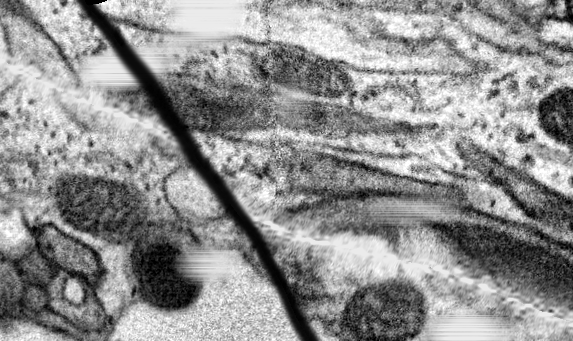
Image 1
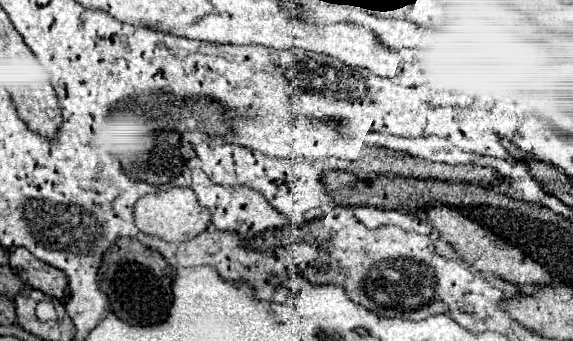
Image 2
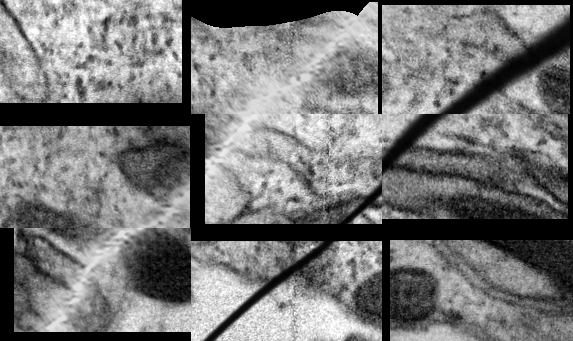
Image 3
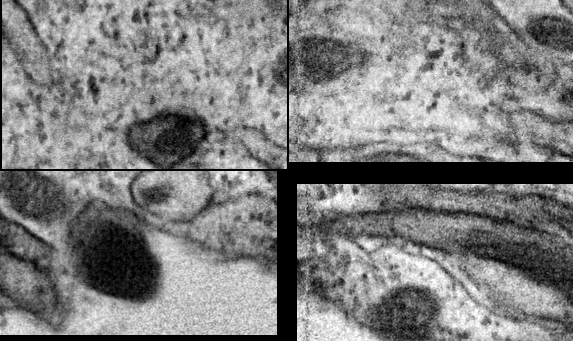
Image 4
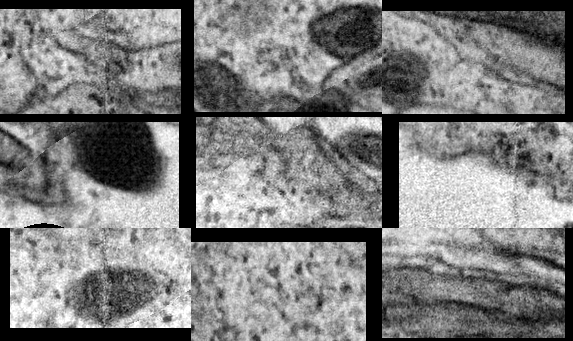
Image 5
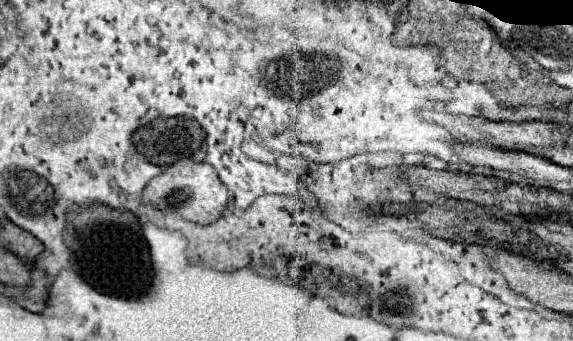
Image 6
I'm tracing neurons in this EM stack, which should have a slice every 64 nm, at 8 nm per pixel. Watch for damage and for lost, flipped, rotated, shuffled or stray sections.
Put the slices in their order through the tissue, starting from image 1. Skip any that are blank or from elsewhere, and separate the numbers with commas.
1, 2, 3, 4, 5, 6

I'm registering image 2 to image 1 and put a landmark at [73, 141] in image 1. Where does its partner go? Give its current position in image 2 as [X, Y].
[39, 168]

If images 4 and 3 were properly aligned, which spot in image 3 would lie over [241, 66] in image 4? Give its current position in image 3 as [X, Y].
[239, 87]

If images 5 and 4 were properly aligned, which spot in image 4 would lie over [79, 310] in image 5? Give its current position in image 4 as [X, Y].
[272, 88]

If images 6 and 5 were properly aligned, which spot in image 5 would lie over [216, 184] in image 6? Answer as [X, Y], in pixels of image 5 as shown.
[25, 72]

